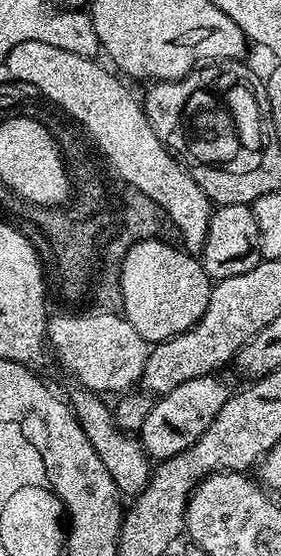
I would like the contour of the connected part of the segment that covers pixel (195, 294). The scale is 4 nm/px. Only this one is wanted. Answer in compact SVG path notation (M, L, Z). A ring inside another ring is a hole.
M155 236L134 244L120 268L123 317L149 344L166 342L195 326L208 308L213 288L199 257L159 240Z

